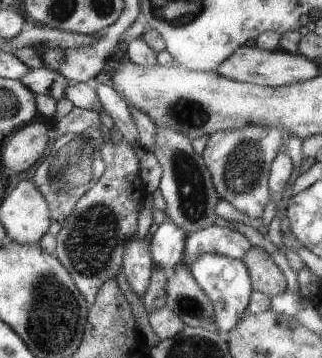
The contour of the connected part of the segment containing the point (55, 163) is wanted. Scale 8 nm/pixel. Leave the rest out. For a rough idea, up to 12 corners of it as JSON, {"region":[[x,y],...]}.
{"region":[[67,132],[49,144],[33,182],[56,235],[105,172],[102,139]]}

